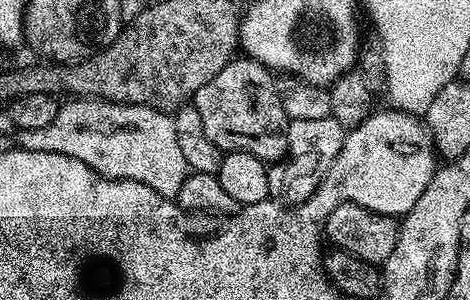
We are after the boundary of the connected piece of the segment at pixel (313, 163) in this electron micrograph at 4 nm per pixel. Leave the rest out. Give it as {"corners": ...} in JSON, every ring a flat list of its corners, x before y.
{"corners":[[332,116,322,119,291,120,286,126,290,148,283,160,269,166,270,197,287,206,299,205,307,201,322,184,327,173,335,168,338,152,347,132,347,126,342,125]]}

